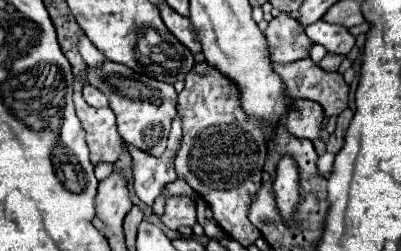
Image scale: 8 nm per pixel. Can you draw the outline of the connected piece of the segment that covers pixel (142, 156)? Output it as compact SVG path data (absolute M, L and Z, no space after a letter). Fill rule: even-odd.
M179 116L173 120L167 150L159 158L149 156L149 154L125 144L133 156L135 192L141 200L143 200L143 196L147 200L155 200L165 184L177 180L177 172L175 172L173 162L175 162L175 154L179 150L179 144L181 144L181 118Z

